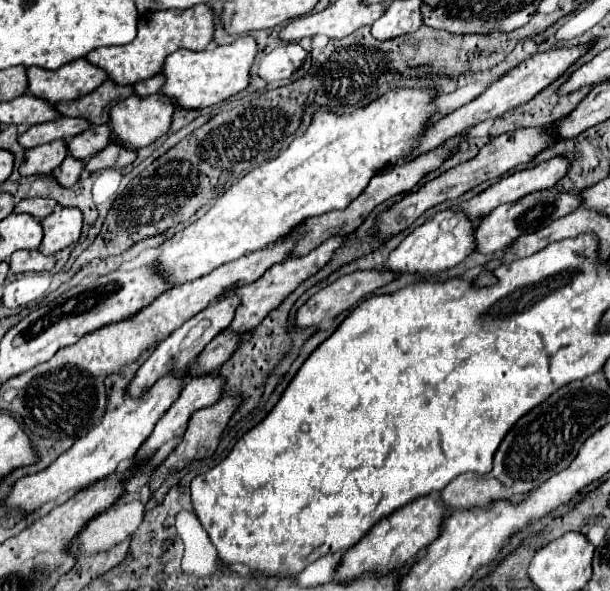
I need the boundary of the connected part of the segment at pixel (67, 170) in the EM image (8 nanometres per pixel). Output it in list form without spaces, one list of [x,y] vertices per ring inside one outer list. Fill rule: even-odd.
[[[67,155],[59,167],[51,173],[51,177],[57,183],[61,183],[61,187],[73,187],[83,171],[83,161],[77,161],[75,157]],[[59,167],[61,167],[61,171],[59,171]]]

